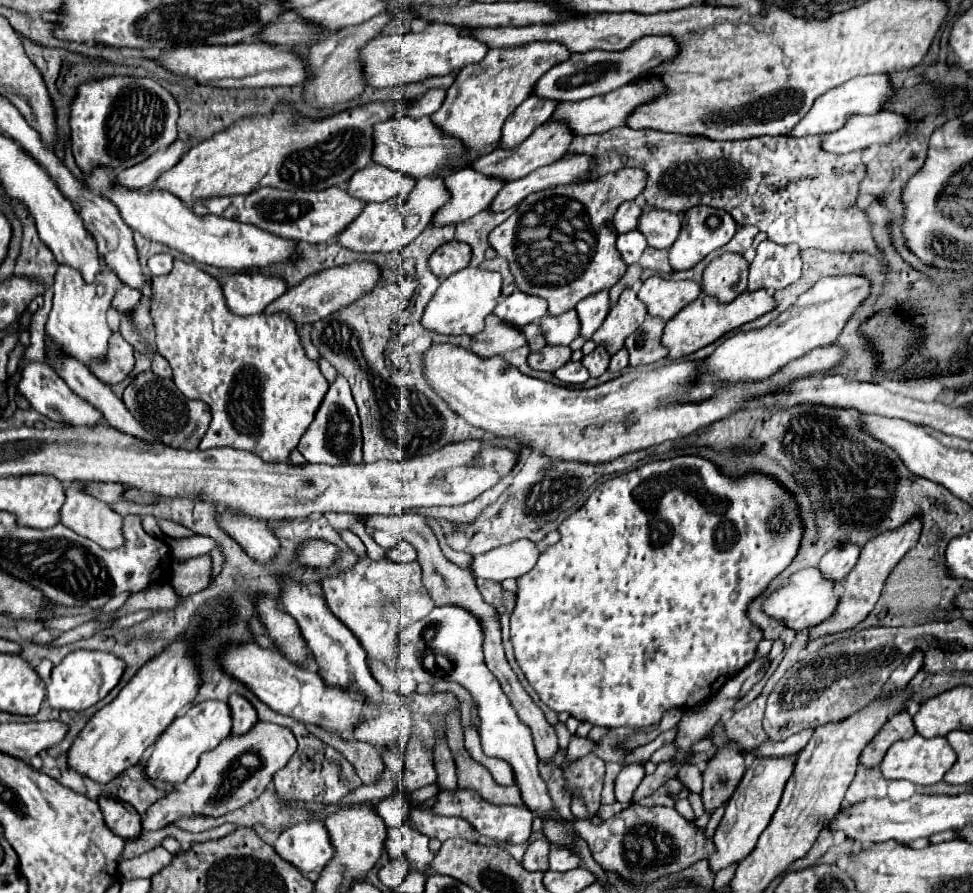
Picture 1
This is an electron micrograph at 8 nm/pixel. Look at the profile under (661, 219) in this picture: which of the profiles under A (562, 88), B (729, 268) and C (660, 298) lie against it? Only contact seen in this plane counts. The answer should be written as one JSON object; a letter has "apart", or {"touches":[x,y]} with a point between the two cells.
{"A":"apart","B":"apart","C":"apart"}

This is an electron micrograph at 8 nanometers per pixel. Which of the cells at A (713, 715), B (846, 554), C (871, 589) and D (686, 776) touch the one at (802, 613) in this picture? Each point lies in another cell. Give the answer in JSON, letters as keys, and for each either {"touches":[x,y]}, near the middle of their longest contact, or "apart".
{"A":"apart","B":{"touches":[825,576]},"C":{"touches":[827,617]},"D":"apart"}

